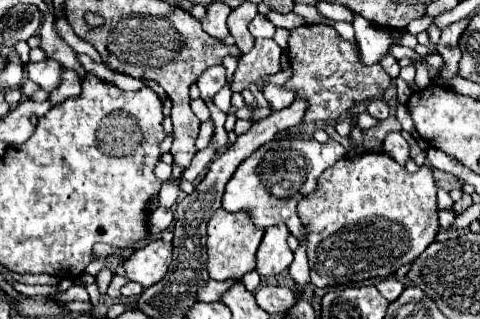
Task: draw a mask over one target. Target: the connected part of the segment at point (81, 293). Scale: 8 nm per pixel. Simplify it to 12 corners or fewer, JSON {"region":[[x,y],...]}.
{"region":[[71,286],[61,296],[61,302],[89,302],[89,294],[83,286]]}

